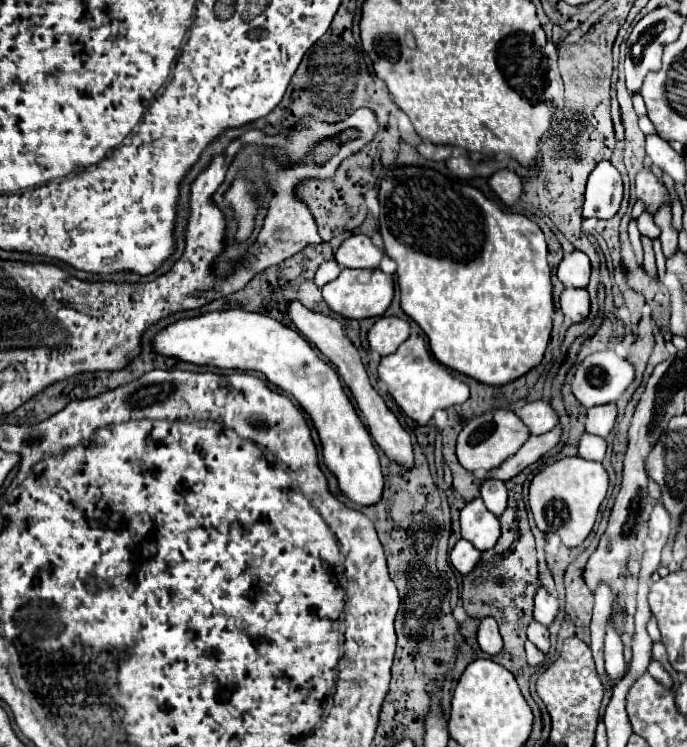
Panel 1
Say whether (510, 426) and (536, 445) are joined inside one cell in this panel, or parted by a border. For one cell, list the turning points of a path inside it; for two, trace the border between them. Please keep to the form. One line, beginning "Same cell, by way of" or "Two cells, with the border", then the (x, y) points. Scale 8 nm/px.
Two cells, with the border (491, 471), (499, 468), (503, 462), (507, 461), (507, 458), (511, 458), (512, 455), (515, 455), (522, 449), (523, 444), (532, 435)

